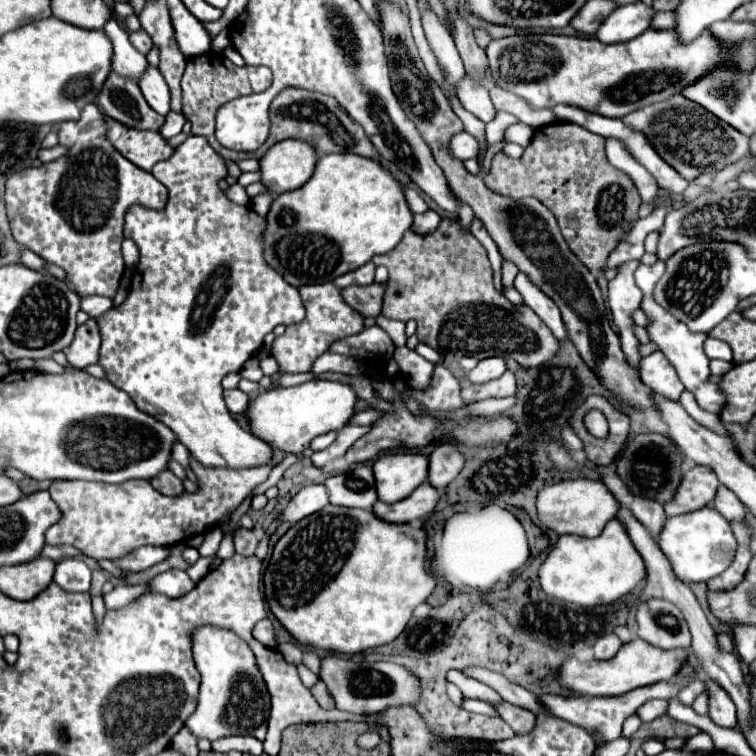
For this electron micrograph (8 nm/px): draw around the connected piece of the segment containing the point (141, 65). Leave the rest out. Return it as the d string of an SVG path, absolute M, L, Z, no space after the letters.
M108 20L102 30L112 42L114 72L118 72L120 76L130 76L130 78L138 80L140 74L146 70L146 64L148 64L146 56L138 54L138 50L134 50L134 46L130 46L128 32L124 28L120 28L116 20Z

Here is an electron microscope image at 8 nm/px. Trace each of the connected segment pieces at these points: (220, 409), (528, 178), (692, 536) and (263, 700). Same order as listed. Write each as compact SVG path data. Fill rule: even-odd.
M188 136L170 158L152 168L152 174L168 188L168 204L162 210L130 206L126 212L124 236L136 242L140 262L128 298L96 318L102 330L98 364L104 368L106 378L128 392L140 410L162 418L202 466L242 470L272 464L274 450L244 430L230 414L220 382L228 372L240 372L242 364L262 346L262 338L274 326L296 324L304 318L300 294L262 258L260 236L266 220L230 202L218 188L218 180L226 178L226 164L206 138Z
M572 122L538 128L520 158L498 152L484 182L510 198L538 198L556 216L570 250L588 270L604 272L610 252L638 220L640 196L632 180L606 160L604 136Z
M708 506L702 510L696 510L696 512L684 514L684 516L670 518L666 522L666 526L662 526L662 534L658 536L658 544L660 544L660 550L664 552L664 556L670 560L676 578L682 582L706 582L706 580L722 574L730 566L730 562L734 560L734 554L736 554L736 538L730 530L728 520L718 510L708 508Z
M212 625L200 626L194 632L194 660L202 674L198 706L186 720L186 728L198 738L210 742L224 736L254 736L264 740L270 716L270 696L256 666L248 644L232 634Z

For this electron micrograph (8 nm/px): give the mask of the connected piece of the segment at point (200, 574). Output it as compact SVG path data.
M200 557L196 563L186 570L193 582L198 583L208 574L212 560L213 558Z

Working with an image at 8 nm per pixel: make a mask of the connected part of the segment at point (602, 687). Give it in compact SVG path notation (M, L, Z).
M634 638L626 642L618 654L606 662L580 662L578 658L568 658L562 662L562 666L556 670L556 680L562 688L570 688L572 692L578 694L588 694L588 696L620 696L626 694L638 686L648 686L660 680L672 678L680 666L688 660L688 650L662 650L656 646L646 644L640 638Z

